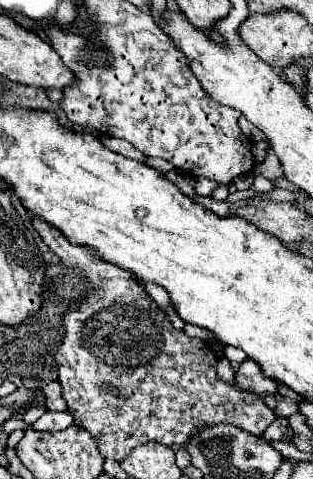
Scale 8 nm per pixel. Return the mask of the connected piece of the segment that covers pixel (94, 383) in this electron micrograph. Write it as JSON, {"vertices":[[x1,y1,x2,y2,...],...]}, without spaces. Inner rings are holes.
{"vertices":[[38,215,32,217,32,225,42,237,42,241,64,261,64,265,80,269,88,275,92,287,92,293,86,299,82,299,78,309,70,309,68,313,64,313,62,325,66,329,66,337,60,343,54,359,58,365,62,397,68,403,68,413,76,419,78,427,84,427,94,435,98,447,102,449,100,453,106,459,124,461,134,447,144,445,148,441,158,441,168,447,180,445,200,425,230,423,260,437,264,429,276,419,272,409,262,401,262,397,238,391,234,385,218,377,216,353,206,343,188,339,184,331,174,329,166,313,150,299,150,295,132,277,130,271,118,269,116,265,102,261,94,253,94,249,72,245,62,235,62,231,42,221],[192,341,196,341,198,345,194,347]]}

